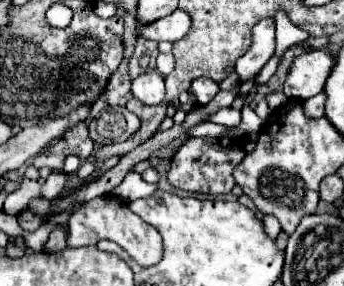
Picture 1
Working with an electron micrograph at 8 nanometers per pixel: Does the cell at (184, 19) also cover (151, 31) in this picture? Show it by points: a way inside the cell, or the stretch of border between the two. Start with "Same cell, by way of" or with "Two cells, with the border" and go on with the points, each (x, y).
Same cell, by way of (155, 36)

